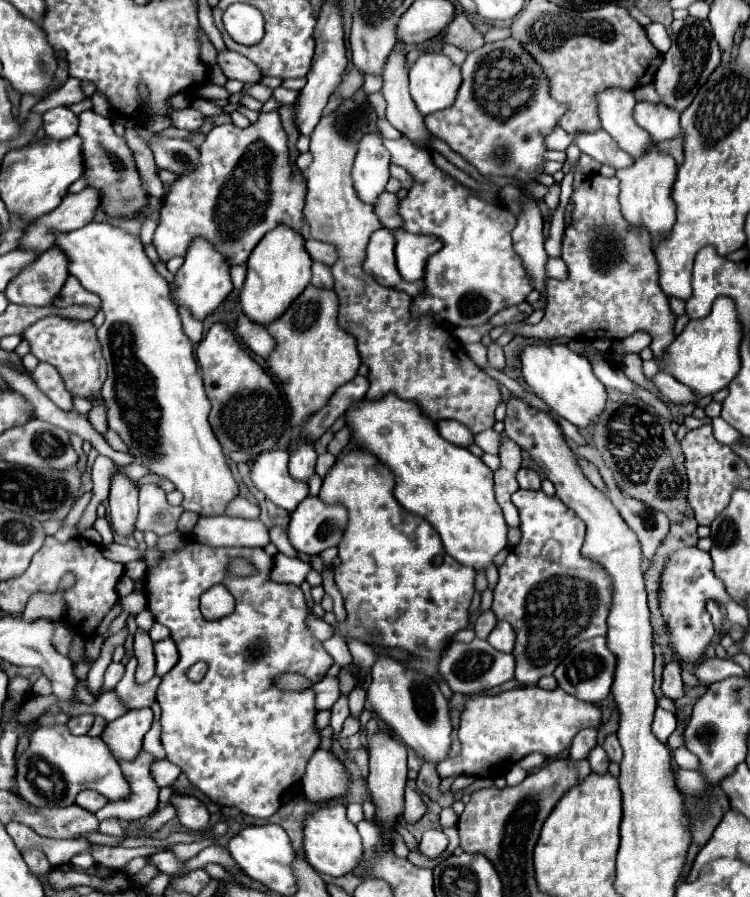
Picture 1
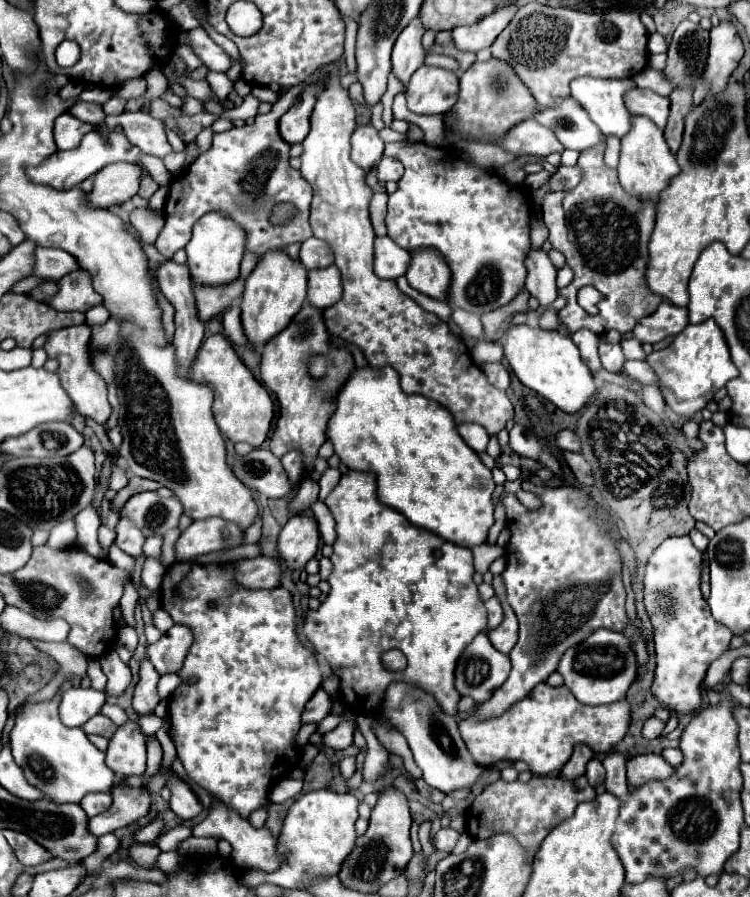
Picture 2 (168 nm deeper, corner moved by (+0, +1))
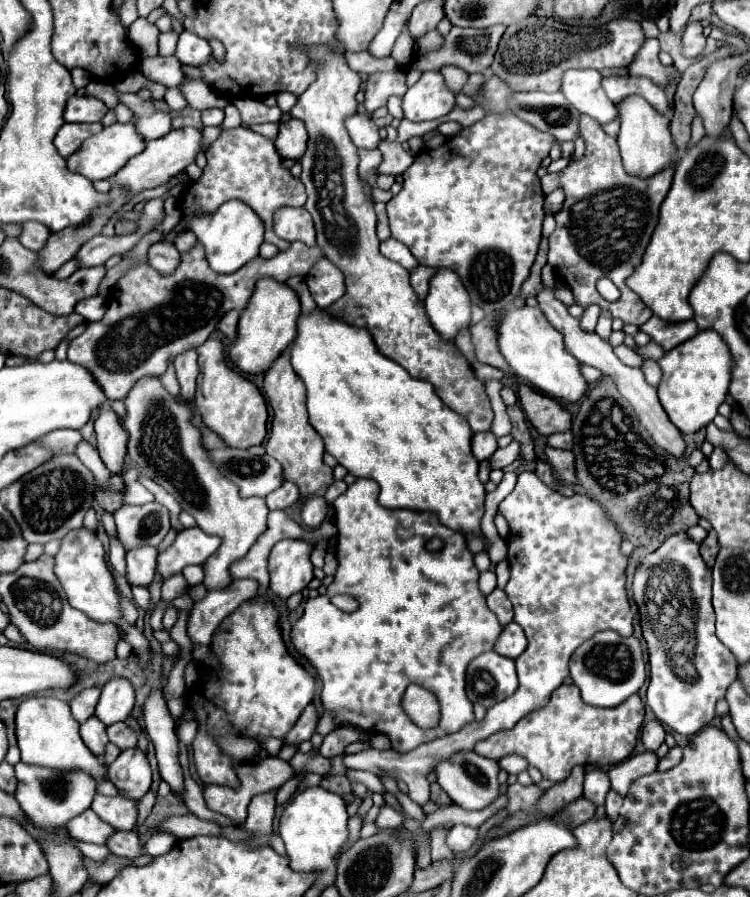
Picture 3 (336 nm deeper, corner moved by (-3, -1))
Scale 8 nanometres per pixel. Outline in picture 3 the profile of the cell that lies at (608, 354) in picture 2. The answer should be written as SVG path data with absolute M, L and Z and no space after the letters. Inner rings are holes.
M604 311L604 313L600 315L598 325L596 325L596 333L598 333L604 341L610 339L610 335L612 335L612 317L610 317L608 311Z

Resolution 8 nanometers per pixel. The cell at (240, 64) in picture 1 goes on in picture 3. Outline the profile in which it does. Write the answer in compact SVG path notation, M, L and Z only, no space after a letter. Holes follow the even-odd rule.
M184 29L180 33L180 39L178 39L176 57L180 59L180 63L192 65L192 67L200 67L200 65L210 61L212 49L210 49L206 39L202 39L196 33L190 33L190 31Z

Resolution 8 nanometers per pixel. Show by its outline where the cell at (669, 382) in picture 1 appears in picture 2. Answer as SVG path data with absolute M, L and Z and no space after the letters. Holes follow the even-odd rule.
M625 361L623 371L631 377L635 377L639 383L643 385L651 385L651 383L659 383L657 375L653 373L653 369L647 365L647 361Z

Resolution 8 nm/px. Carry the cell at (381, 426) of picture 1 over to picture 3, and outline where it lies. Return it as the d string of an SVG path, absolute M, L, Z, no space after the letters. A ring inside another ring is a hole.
M322 309L300 317L298 337L292 345L292 367L306 385L310 425L322 435L326 451L354 477L374 479L380 485L378 503L382 507L430 511L448 529L482 537L480 519L486 489L478 479L478 461L470 453L472 431L464 417L440 401L430 383L410 377L404 367L384 357L366 329L336 321Z

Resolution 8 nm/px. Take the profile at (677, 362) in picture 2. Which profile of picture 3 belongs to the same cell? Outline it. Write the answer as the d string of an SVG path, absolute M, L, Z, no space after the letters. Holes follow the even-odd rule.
M714 329L698 331L692 339L666 351L664 357L658 359L658 365L662 369L658 397L670 421L682 433L694 433L708 425L716 417L720 403L726 399L734 369L734 359L724 339Z

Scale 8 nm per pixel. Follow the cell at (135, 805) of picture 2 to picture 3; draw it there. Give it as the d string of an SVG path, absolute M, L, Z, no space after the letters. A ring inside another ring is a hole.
M90 808L82 815L70 819L66 823L66 829L74 839L96 843L96 845L106 845L108 837L116 831L112 829L112 825L102 821Z

